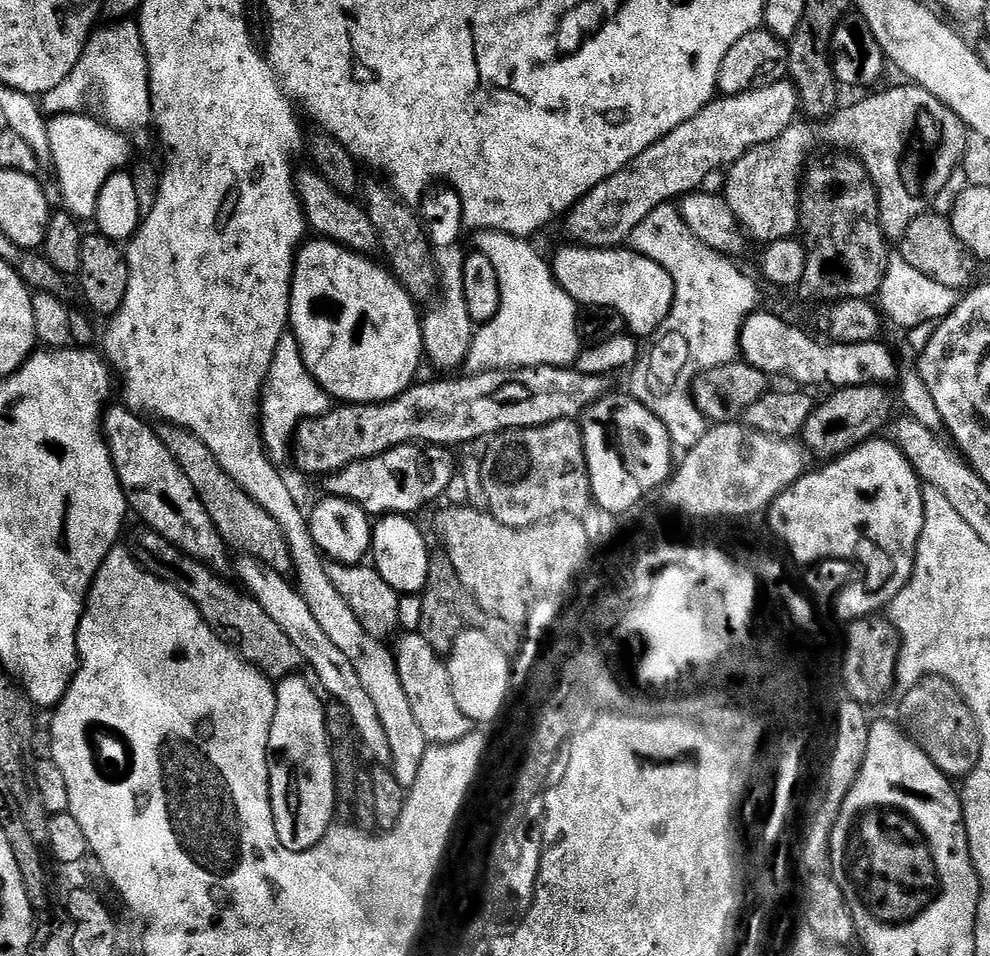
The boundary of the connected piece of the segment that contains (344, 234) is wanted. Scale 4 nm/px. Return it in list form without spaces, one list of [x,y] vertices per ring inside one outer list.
[[[315,170],[308,172],[297,171],[296,193],[300,199],[300,205],[304,211],[304,219],[307,227],[312,228],[317,237],[332,240],[343,248],[349,248],[351,252],[363,252],[365,254],[376,254],[380,252],[380,239],[378,230],[374,230],[374,222],[370,222],[367,212],[353,197],[344,196],[326,178]]]

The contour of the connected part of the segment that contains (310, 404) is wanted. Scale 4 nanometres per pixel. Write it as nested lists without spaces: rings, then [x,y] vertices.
[[[286,334],[274,350],[274,362],[268,371],[268,383],[262,393],[260,415],[262,417],[262,435],[264,447],[268,449],[273,461],[289,459],[290,445],[293,443],[296,428],[305,418],[320,416],[329,411],[330,397],[322,390],[320,383],[313,378],[310,370],[302,362],[300,347],[296,337]]]

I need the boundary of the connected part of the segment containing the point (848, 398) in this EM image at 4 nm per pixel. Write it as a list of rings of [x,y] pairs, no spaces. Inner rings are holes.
[[[859,384],[859,386],[857,386],[856,388],[835,389],[835,391],[833,391],[831,393],[833,396],[826,397],[825,400],[821,402],[821,404],[819,401],[819,403],[817,403],[815,405],[815,407],[813,407],[812,413],[810,414],[810,418],[806,418],[806,424],[804,426],[804,431],[802,433],[803,447],[805,449],[807,449],[807,451],[809,453],[811,453],[812,456],[813,456],[813,454],[816,456],[821,456],[821,458],[822,458],[821,461],[828,462],[828,461],[831,461],[835,457],[844,455],[845,452],[852,451],[852,449],[857,448],[859,446],[859,444],[865,444],[867,442],[867,440],[871,440],[873,438],[879,437],[881,435],[881,433],[883,433],[880,431],[882,431],[883,428],[887,426],[888,419],[890,419],[889,424],[890,424],[890,421],[893,419],[892,400],[893,400],[893,404],[894,404],[894,396],[893,396],[893,393],[891,396],[891,394],[888,393],[888,391],[889,391],[889,389],[887,387],[885,387],[885,385],[883,385],[883,384]]]

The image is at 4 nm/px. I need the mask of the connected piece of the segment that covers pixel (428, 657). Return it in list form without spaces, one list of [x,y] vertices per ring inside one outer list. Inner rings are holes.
[[[412,630],[405,636],[395,637],[394,655],[398,666],[398,678],[402,678],[402,690],[406,690],[406,698],[410,698],[410,706],[414,710],[414,719],[418,722],[422,734],[426,734],[429,745],[458,742],[458,738],[466,738],[466,734],[474,731],[474,721],[466,718],[458,706],[449,702],[448,665],[438,653],[426,642],[419,630]]]

